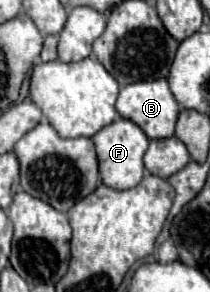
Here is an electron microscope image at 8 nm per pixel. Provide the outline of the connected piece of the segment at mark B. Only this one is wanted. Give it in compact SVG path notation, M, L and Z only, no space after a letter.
M166 79L140 81L126 85L116 101L116 109L124 119L134 121L150 139L166 139L174 135L174 125L178 119L178 103L168 87Z

